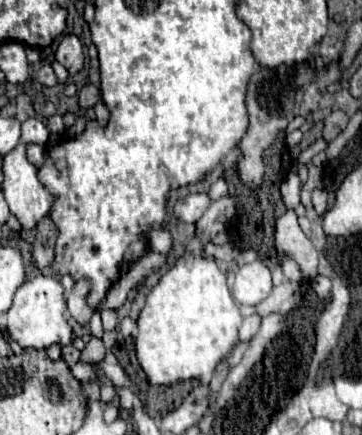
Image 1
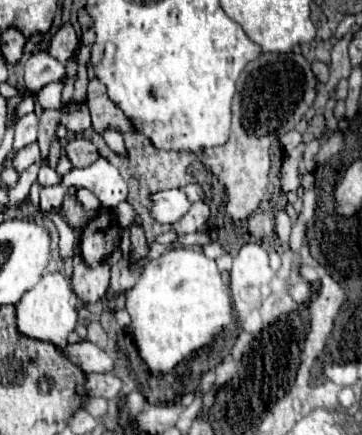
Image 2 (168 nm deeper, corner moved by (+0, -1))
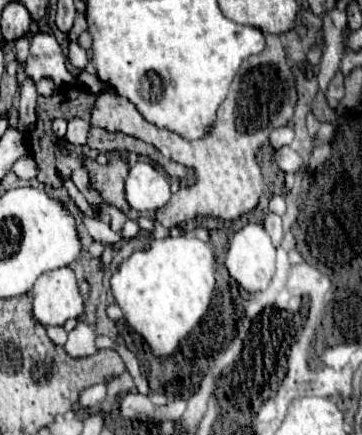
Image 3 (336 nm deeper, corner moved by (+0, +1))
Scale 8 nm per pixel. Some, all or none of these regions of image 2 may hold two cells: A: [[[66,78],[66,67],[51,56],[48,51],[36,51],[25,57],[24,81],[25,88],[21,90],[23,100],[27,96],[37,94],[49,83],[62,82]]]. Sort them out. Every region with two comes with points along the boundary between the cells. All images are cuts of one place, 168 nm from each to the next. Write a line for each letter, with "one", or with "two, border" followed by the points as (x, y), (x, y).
A: one

